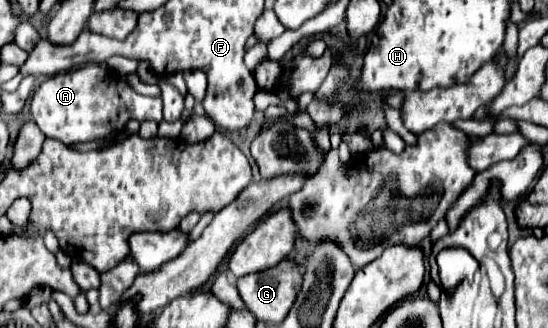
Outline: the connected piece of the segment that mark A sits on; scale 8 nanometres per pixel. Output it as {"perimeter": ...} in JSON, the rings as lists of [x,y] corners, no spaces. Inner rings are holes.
{"perimeter":[[[86,65],[44,79],[32,95],[30,115],[46,137],[70,145],[70,143],[86,143],[104,137],[108,133],[122,131],[126,121],[132,117],[138,121],[154,119],[156,123],[160,123],[162,101],[160,97],[144,97],[134,93],[124,85],[124,81],[112,77],[110,71],[104,69],[102,65]]]}

